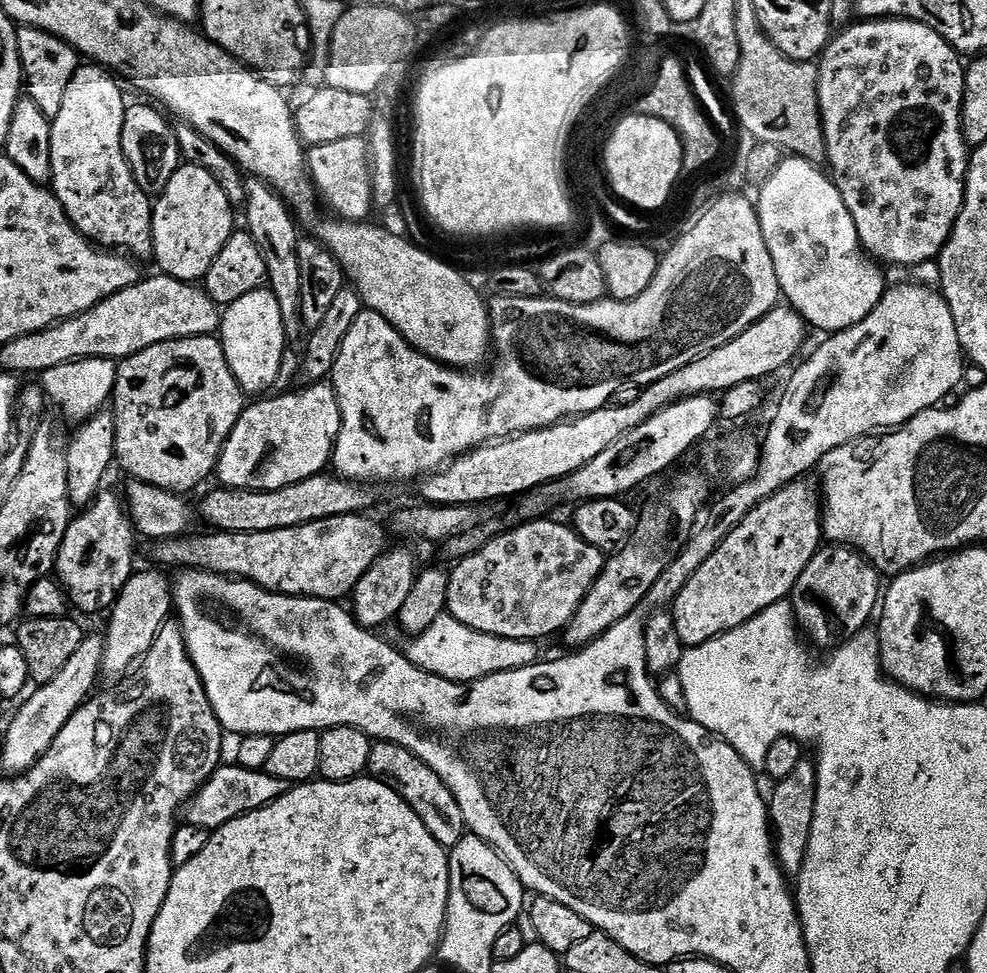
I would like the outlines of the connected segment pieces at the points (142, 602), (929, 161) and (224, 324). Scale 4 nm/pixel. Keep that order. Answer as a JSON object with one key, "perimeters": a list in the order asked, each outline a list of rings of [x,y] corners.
{"perimeters":[[[[133,571],[132,577],[120,591],[120,597],[112,605],[110,615],[107,617],[108,632],[103,633],[103,675],[120,676],[128,667],[131,669],[150,650],[162,626],[169,623],[171,616],[168,615],[173,615],[173,612],[174,588],[170,580],[160,572]]],[[[881,18],[878,20],[864,20],[859,23],[853,23],[851,26],[845,27],[841,31],[845,32],[840,37],[837,35],[829,43],[818,60],[820,77],[816,83],[816,89],[818,90],[818,102],[820,103],[820,120],[824,124],[824,146],[828,155],[826,164],[830,169],[830,179],[842,194],[842,202],[846,202],[846,210],[850,210],[850,218],[854,218],[858,238],[864,246],[864,251],[869,256],[888,266],[925,263],[930,256],[929,253],[920,252],[920,248],[933,248],[933,250],[943,248],[948,240],[949,230],[956,225],[960,206],[964,202],[964,180],[961,177],[956,177],[956,175],[959,172],[961,175],[965,171],[966,156],[956,151],[962,148],[962,136],[957,130],[962,126],[960,103],[964,97],[964,73],[966,68],[963,63],[960,65],[961,57],[956,49],[950,47],[937,32],[930,30],[930,26],[919,24],[917,20]]],[[[265,286],[238,298],[221,313],[218,339],[226,354],[227,365],[245,395],[266,391],[278,378],[288,337],[282,322],[282,310],[272,289]]]]}

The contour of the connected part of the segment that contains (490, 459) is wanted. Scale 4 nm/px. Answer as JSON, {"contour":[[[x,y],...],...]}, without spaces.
{"contour":[[[788,306],[771,308],[758,322],[730,342],[710,350],[702,358],[666,374],[658,382],[647,385],[640,397],[624,406],[605,406],[587,412],[584,416],[569,418],[549,428],[519,432],[502,440],[481,444],[471,452],[456,457],[443,470],[437,470],[421,479],[418,487],[427,503],[483,505],[483,500],[502,500],[506,496],[519,497],[553,480],[562,480],[574,474],[586,462],[598,458],[606,446],[618,442],[622,434],[630,434],[634,426],[642,426],[658,410],[688,396],[723,394],[742,382],[763,381],[780,369],[787,369],[804,344],[806,321],[799,312]]]}

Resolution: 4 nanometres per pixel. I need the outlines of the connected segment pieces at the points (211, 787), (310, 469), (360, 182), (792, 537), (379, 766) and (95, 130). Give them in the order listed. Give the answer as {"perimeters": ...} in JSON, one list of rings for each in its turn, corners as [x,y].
{"perimeters":[[[[221,766],[202,787],[192,793],[182,809],[182,820],[190,827],[202,827],[209,830],[220,828],[239,816],[250,814],[254,810],[264,808],[267,804],[277,800],[288,791],[290,785],[284,780],[279,780],[261,770],[251,772],[239,766]]],[[[312,382],[301,392],[292,392],[285,398],[284,404],[252,404],[245,407],[244,413],[238,418],[234,430],[224,443],[224,449],[220,451],[220,461],[216,464],[215,479],[225,488],[237,488],[238,490],[250,490],[251,492],[269,492],[270,490],[282,490],[286,486],[294,486],[294,482],[302,482],[311,476],[319,476],[332,463],[332,451],[336,448],[336,439],[340,433],[340,403],[336,397],[336,390],[328,382]]],[[[364,136],[342,138],[338,142],[326,142],[326,146],[308,148],[306,152],[308,174],[319,199],[328,203],[333,217],[364,222],[374,209],[372,195],[372,169],[368,141]]],[[[808,482],[790,484],[782,491],[766,497],[759,506],[750,510],[743,522],[720,543],[718,550],[714,550],[714,554],[710,554],[710,558],[702,562],[690,582],[682,586],[670,605],[670,611],[680,635],[680,643],[685,649],[710,642],[710,638],[718,638],[724,632],[750,622],[750,618],[754,618],[762,610],[791,597],[792,588],[798,582],[802,570],[806,570],[810,558],[814,558],[814,554],[822,547],[822,496],[815,487],[812,489],[804,483]]],[[[387,742],[373,743],[367,775],[371,779],[381,780],[383,784],[390,786],[400,795],[412,807],[414,814],[418,814],[418,818],[422,818],[422,826],[426,826],[426,830],[430,830],[432,837],[444,849],[452,849],[465,836],[466,825],[454,794],[450,794],[446,782],[442,782],[442,778],[438,778],[438,774],[434,774],[434,770],[430,770],[430,766],[426,766],[426,762],[422,762],[414,754],[410,754],[410,750]]],[[[88,62],[85,65],[85,68],[84,65],[77,67],[74,78],[70,78],[70,86],[66,86],[66,98],[62,98],[62,110],[58,110],[58,114],[52,120],[50,188],[66,210],[70,222],[88,241],[104,250],[123,250],[137,261],[144,262],[144,259],[152,256],[154,204],[144,193],[142,186],[138,186],[122,150],[122,122],[126,99],[124,100],[124,92],[120,89],[121,81],[111,71],[95,63]]]]}

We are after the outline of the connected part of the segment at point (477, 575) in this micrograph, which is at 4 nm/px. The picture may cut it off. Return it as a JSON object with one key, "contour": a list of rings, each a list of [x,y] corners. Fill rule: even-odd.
{"contour":[[[552,518],[521,523],[516,526],[520,528],[501,531],[482,550],[459,561],[448,577],[447,615],[462,622],[462,626],[470,626],[470,630],[502,638],[541,642],[555,632],[563,633],[592,589],[606,559],[605,553],[586,543],[575,528],[564,524],[555,524]]]}

